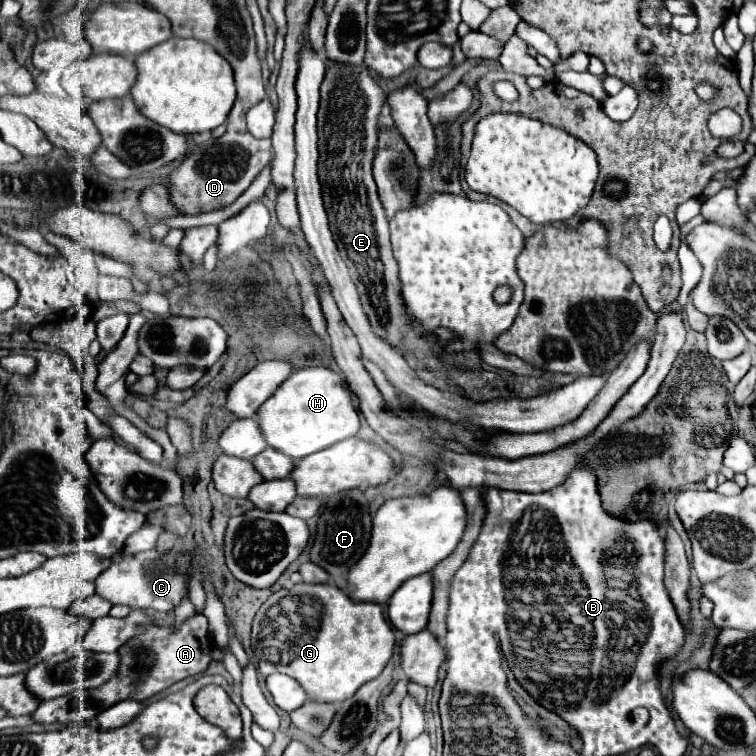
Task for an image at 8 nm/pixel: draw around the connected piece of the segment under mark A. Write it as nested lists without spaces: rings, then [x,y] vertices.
[[[193,615],[185,619],[177,629],[173,627],[161,627],[161,625],[151,625],[151,629],[145,629],[139,637],[131,637],[127,645],[119,647],[119,673],[111,677],[111,681],[105,681],[97,689],[75,689],[63,697],[43,701],[39,709],[35,709],[33,717],[37,723],[83,723],[93,717],[97,717],[103,709],[131,699],[131,701],[147,701],[149,697],[165,691],[177,681],[183,681],[189,675],[203,673],[209,663],[213,661],[211,657],[213,651],[213,641],[209,637],[207,629],[207,617],[205,615]]]

